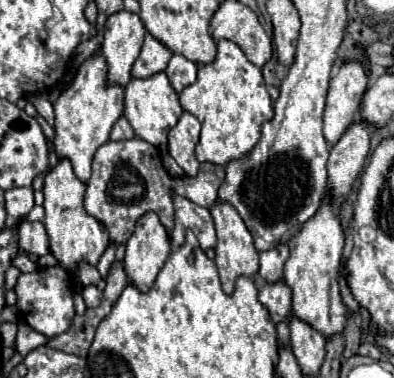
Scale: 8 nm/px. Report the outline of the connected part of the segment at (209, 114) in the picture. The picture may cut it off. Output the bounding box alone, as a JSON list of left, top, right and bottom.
[180,40,272,166]

